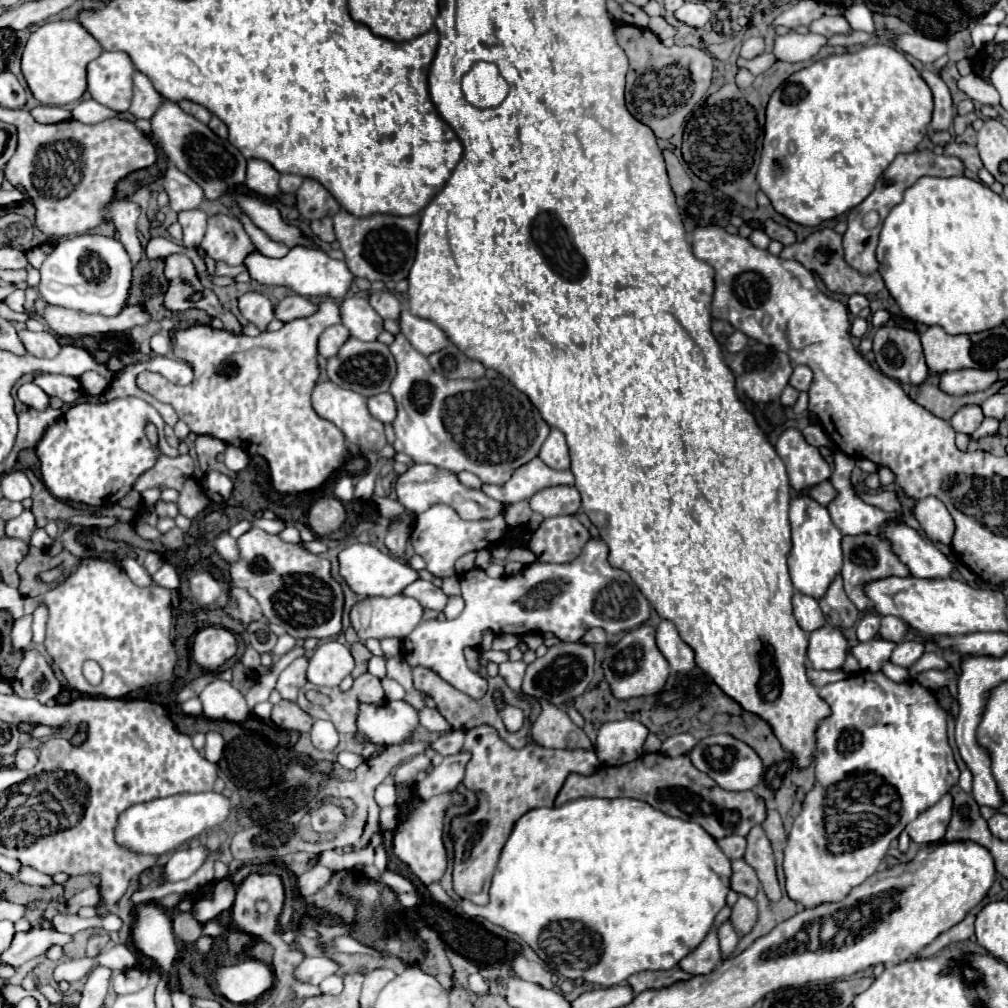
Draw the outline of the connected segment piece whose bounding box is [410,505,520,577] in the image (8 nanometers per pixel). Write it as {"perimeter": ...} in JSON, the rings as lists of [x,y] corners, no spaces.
{"perimeter":[[[434,505],[432,509],[416,517],[416,525],[410,541],[414,551],[426,561],[426,569],[430,573],[434,573],[436,577],[448,577],[454,575],[454,565],[458,557],[470,551],[490,549],[494,545],[510,541],[512,537],[520,537],[520,531],[508,527],[502,515],[494,517],[492,521],[460,521],[458,513],[452,507]]]}

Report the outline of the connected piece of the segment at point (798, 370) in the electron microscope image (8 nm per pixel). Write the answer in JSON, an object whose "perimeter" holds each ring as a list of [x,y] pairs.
{"perimeter":[[[796,365],[790,377],[790,385],[798,391],[808,391],[808,385],[812,383],[812,371],[804,365]]]}

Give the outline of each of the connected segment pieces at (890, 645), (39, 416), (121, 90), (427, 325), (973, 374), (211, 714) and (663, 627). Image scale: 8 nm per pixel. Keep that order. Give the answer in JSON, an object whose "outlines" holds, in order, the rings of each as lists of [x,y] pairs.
{"outlines":[[[[872,639],[866,643],[858,643],[850,649],[850,653],[858,659],[860,667],[864,671],[880,671],[882,663],[890,659],[896,641],[886,641],[886,639]]],[[[48,409],[44,413],[40,411],[26,411],[26,413],[18,414],[18,433],[15,439],[14,448],[12,449],[10,459],[4,461],[6,465],[14,467],[19,452],[26,446],[26,448],[34,448],[38,441],[44,434],[44,431],[56,423],[58,419],[62,417],[62,411],[56,411],[56,409]]],[[[104,51],[88,65],[88,91],[92,99],[114,109],[128,111],[132,99],[134,65],[122,51]]],[[[402,311],[400,327],[404,337],[412,343],[412,347],[426,357],[448,345],[448,337],[438,325],[434,325],[428,319],[414,317],[410,311]]],[[[958,369],[940,373],[938,387],[950,395],[964,395],[974,393],[980,389],[988,389],[998,379],[996,371],[982,371],[982,369]]],[[[226,681],[214,687],[208,685],[202,691],[202,705],[204,705],[204,715],[208,719],[224,719],[230,723],[242,723],[250,715],[250,709],[242,693]]],[[[662,621],[658,625],[658,633],[656,633],[656,643],[658,649],[662,651],[662,655],[666,657],[668,665],[678,671],[678,673],[688,673],[694,669],[694,651],[690,645],[686,645],[682,641],[682,637],[678,635],[678,629],[674,627],[672,621]]]]}

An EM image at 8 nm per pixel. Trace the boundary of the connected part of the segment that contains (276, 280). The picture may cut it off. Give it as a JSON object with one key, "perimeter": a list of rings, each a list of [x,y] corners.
{"perimeter":[[[292,247],[290,253],[282,259],[270,259],[256,251],[256,253],[248,255],[244,263],[254,281],[264,283],[264,285],[284,285],[302,297],[344,299],[354,281],[354,275],[350,273],[350,269],[346,267],[344,261],[336,261],[336,259],[328,257],[324,251],[310,249],[310,247]]]}

